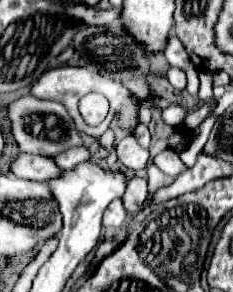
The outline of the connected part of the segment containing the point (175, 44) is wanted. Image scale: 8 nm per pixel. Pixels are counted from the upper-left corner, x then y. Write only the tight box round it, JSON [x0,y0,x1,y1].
[164,34,198,97]

